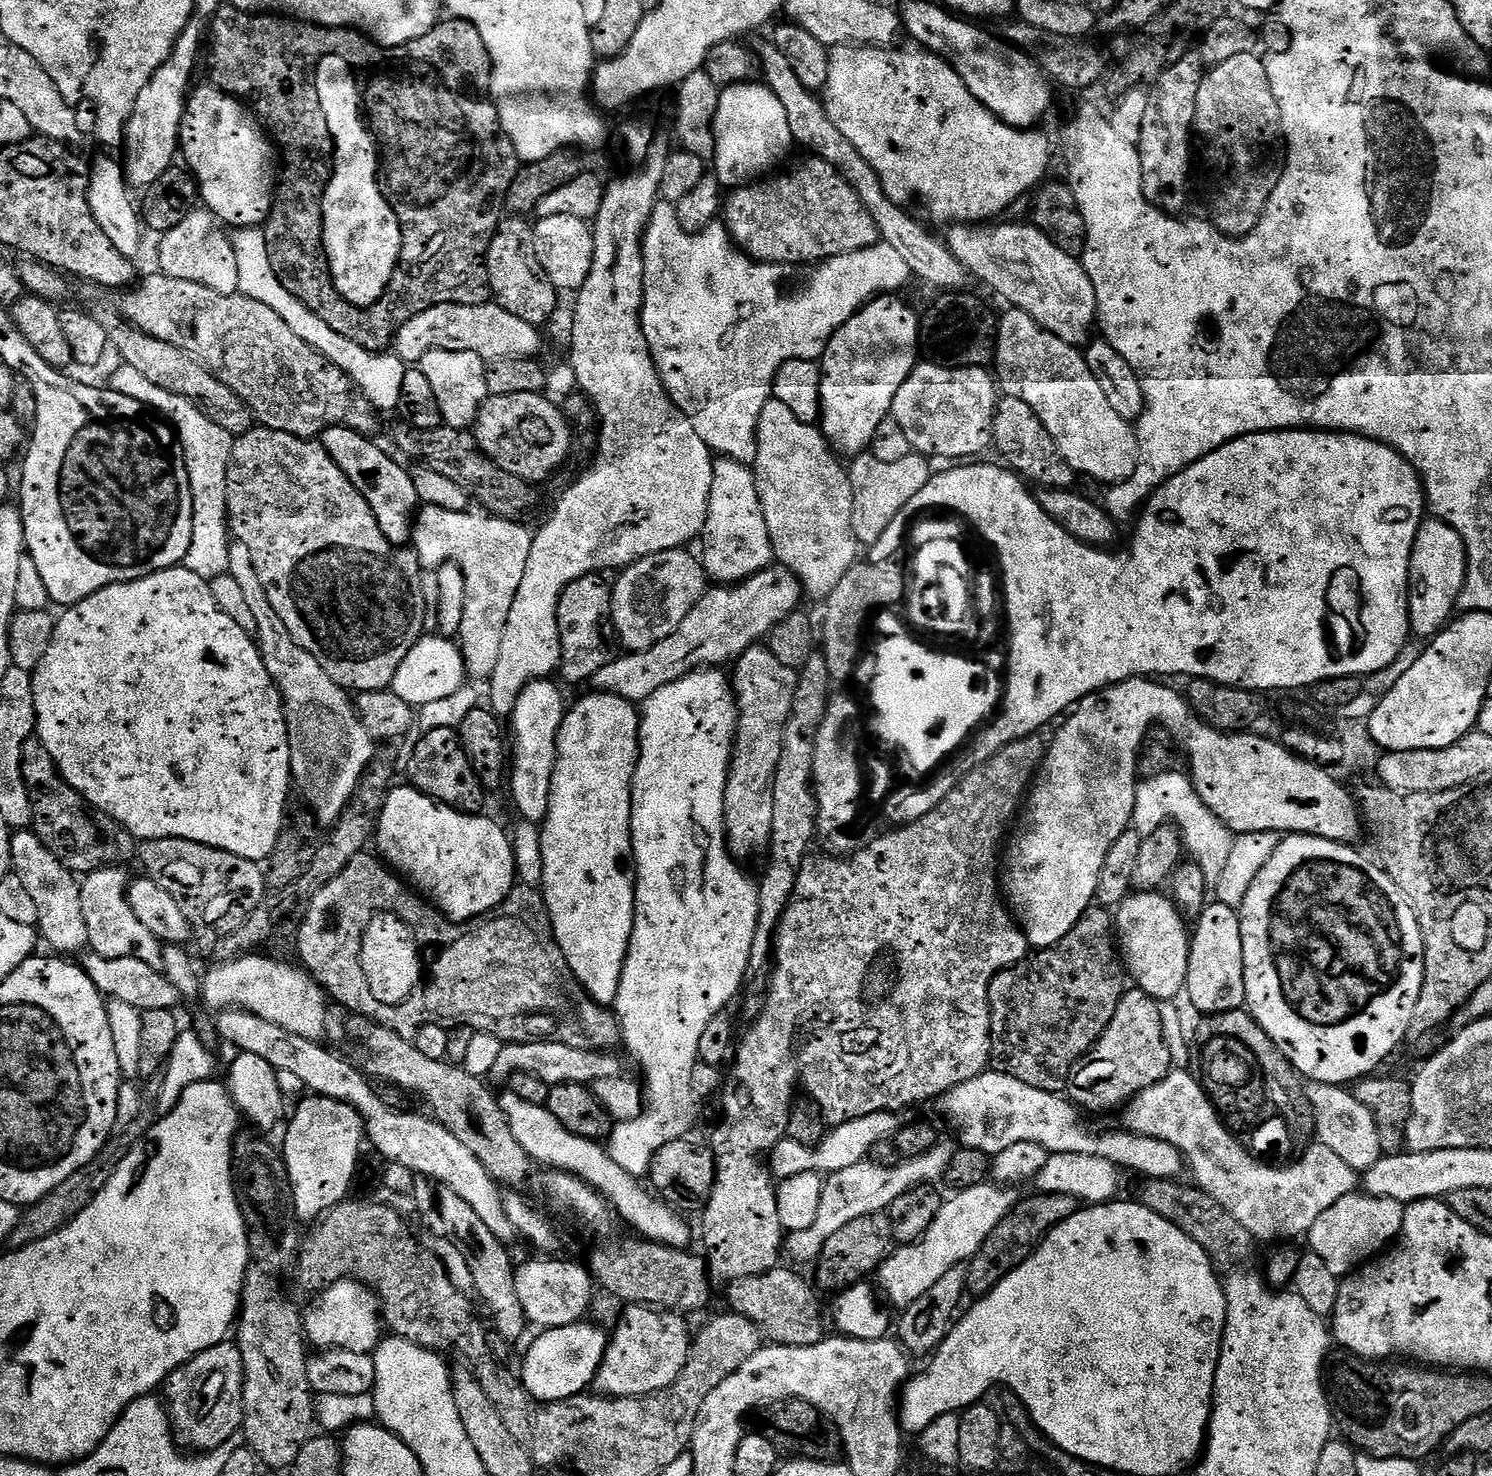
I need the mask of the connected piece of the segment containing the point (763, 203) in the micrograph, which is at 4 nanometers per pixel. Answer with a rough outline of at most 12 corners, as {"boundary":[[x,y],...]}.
{"boundary":[[806,158],[727,193],[722,223],[761,264],[881,243],[838,170]]}

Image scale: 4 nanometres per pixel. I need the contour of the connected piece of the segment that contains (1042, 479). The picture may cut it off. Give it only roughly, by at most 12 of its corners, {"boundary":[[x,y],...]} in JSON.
{"boundary":[[1022,398],[997,403],[992,443],[1011,471],[1068,490],[1078,473]]}

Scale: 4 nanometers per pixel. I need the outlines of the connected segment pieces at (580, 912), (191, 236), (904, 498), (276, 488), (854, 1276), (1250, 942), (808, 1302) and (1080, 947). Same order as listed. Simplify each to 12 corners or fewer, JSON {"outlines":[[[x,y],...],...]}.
{"outlines":[[[589,691],[540,828],[554,938],[615,1005],[634,930],[640,712]],[[207,210],[160,240],[159,271],[235,296],[238,258]],[[857,456],[848,468],[856,543],[882,538],[934,468]],[[235,437],[228,527],[352,694],[425,635],[415,548],[323,443]],[[887,1215],[854,1218],[814,1262],[831,1294],[865,1283],[896,1247]],[[1288,834],[1238,909],[1246,1008],[1305,1081],[1409,1035],[1424,947],[1351,844]],[[785,1266],[746,1277],[742,1315],[771,1343],[826,1336],[817,1289]],[[1114,916],[990,982],[991,1067],[1063,1093],[1126,991]]]}

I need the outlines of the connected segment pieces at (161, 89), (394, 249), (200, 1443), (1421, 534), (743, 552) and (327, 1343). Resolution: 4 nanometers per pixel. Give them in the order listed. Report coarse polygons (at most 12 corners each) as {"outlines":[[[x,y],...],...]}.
{"outlines":[[[198,37],[177,38],[122,137],[124,176],[146,190],[177,159]],[[324,56],[316,93],[334,149],[324,249],[338,294],[388,290],[402,230],[360,122],[353,65]],[[239,1346],[202,1350],[162,1396],[181,1449],[244,1427]],[[1425,518],[1408,571],[1408,626],[1431,638],[1460,603],[1462,534]],[[717,459],[702,533],[707,579],[773,563],[756,473]],[[339,1280],[304,1308],[316,1350],[373,1353],[382,1309],[359,1280]]]}

